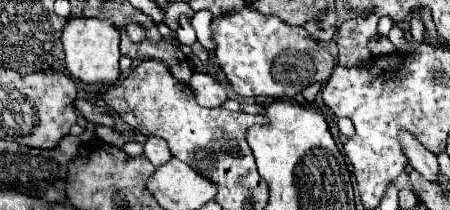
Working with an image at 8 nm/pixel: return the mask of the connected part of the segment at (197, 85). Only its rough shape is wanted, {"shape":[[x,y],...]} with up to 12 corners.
{"shape":[[193,72],[189,86],[197,102],[217,108],[225,88],[207,74]]}

